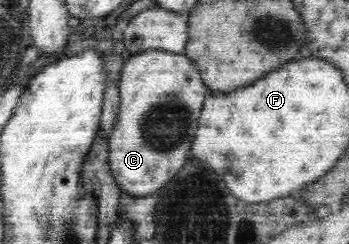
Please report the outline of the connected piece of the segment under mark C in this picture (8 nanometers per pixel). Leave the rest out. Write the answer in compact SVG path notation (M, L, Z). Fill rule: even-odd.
M161 49L141 51L131 60L127 60L117 88L121 90L119 115L115 129L108 138L111 174L121 192L125 191L137 197L147 196L163 188L165 182L169 182L171 178L179 174L179 170L190 158L195 137L198 136L197 122L202 113L203 100L209 94L209 90L207 86L203 86L203 78L195 74L195 66L187 62L187 56L179 56Z

